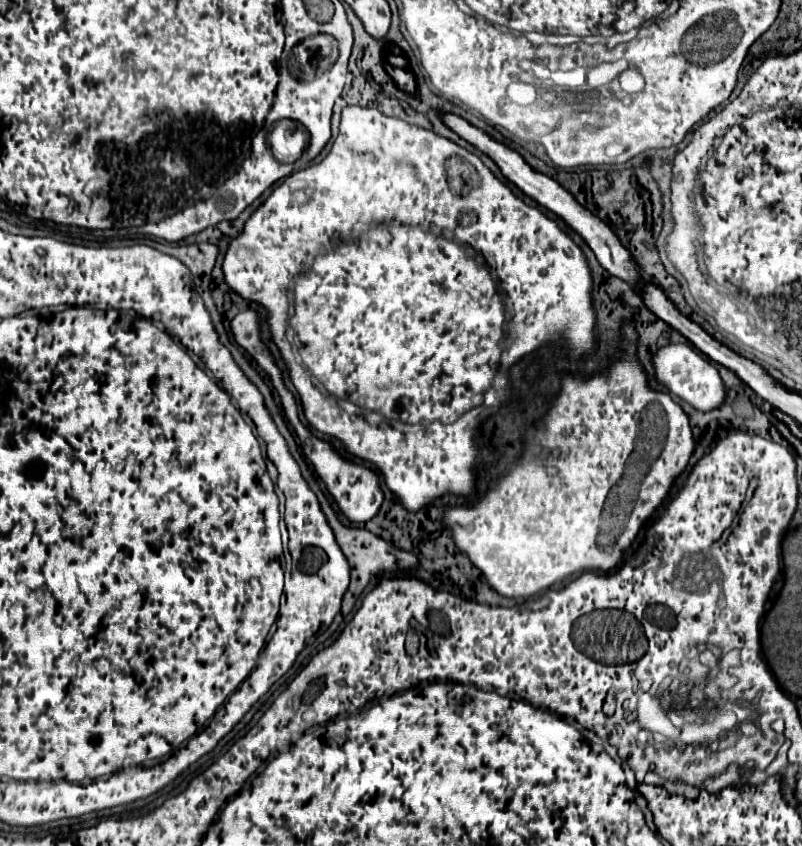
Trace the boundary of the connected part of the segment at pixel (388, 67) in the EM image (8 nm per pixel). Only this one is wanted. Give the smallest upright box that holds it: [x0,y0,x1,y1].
[382,58,416,94]

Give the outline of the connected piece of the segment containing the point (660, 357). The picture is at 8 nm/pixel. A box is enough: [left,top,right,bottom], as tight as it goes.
[652,344,726,412]

